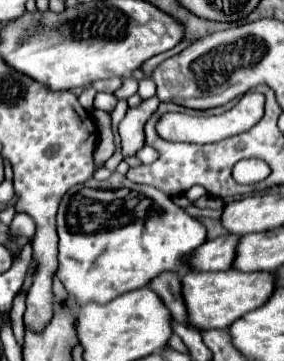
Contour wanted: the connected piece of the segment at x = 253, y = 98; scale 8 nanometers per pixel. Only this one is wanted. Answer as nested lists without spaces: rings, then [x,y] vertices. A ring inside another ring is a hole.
[[[246,93],[232,109],[225,111],[223,115],[215,115],[215,117],[193,117],[193,115],[185,115],[185,113],[165,113],[157,121],[155,131],[165,141],[199,143],[199,145],[203,145],[203,143],[215,143],[219,139],[225,139],[225,137],[231,137],[231,135],[239,135],[239,133],[251,129],[263,117],[264,104],[264,95]]]

